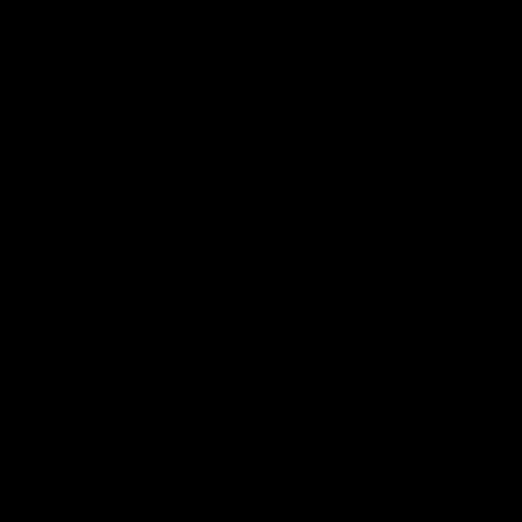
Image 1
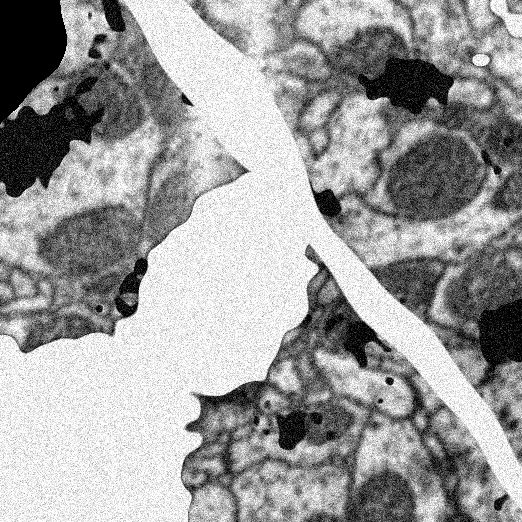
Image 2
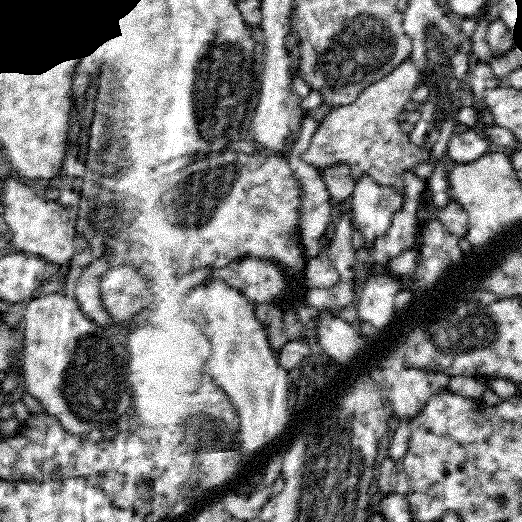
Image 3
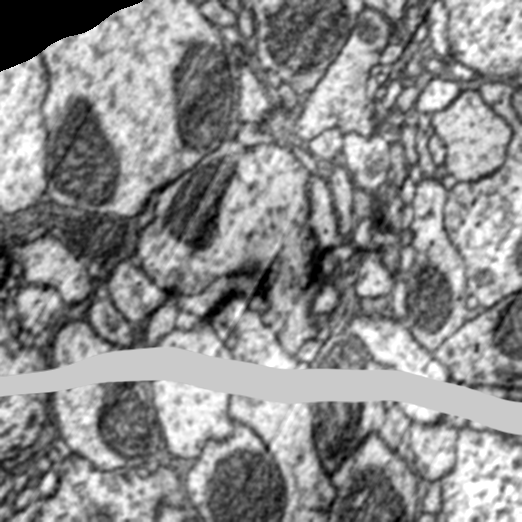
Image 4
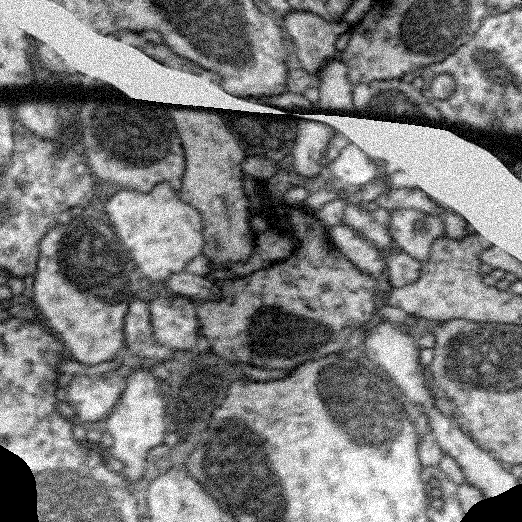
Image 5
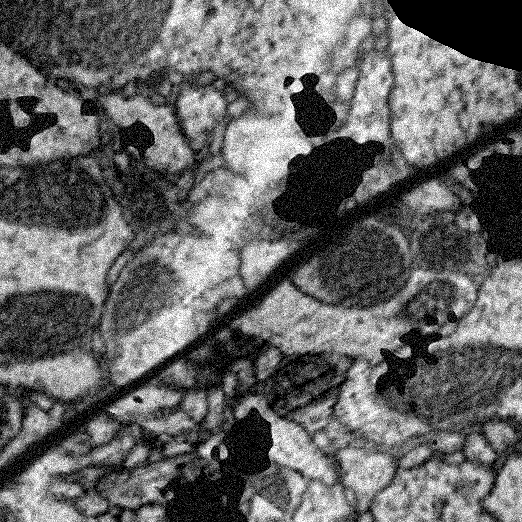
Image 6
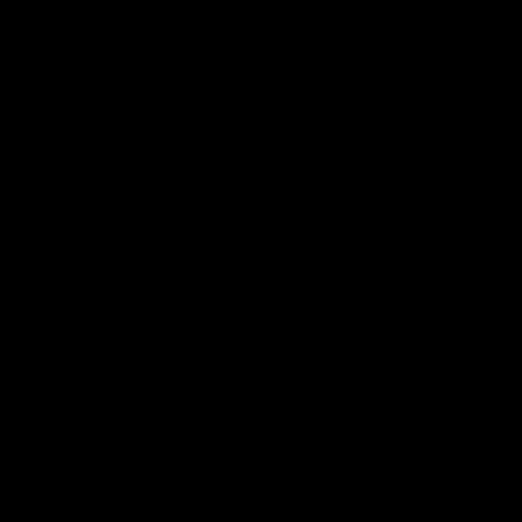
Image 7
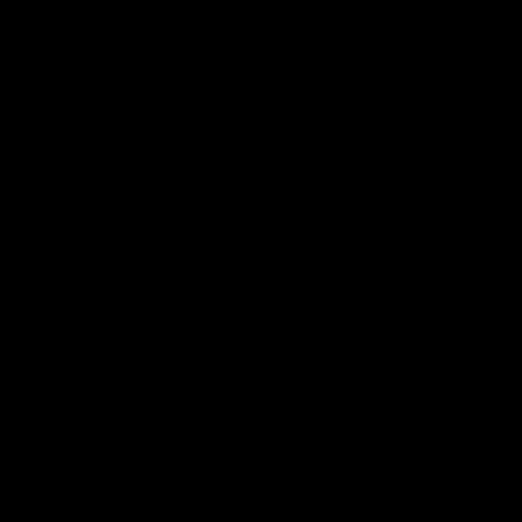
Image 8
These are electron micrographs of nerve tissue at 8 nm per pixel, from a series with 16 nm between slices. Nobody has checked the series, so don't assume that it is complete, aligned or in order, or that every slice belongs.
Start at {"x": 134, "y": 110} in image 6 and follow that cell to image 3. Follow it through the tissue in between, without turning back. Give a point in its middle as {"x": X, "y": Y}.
{"x": 44, "y": 227}

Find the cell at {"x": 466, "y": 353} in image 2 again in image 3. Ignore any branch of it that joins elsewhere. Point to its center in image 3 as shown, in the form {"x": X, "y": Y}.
{"x": 407, "y": 386}

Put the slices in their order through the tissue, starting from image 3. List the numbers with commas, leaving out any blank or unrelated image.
3, 6, 5, 4, 2

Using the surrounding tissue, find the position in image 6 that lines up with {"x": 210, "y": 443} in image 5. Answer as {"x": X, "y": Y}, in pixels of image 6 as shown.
{"x": 99, "y": 189}

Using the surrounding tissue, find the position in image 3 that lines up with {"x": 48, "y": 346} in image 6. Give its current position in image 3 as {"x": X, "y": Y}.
{"x": 249, "y": 99}

